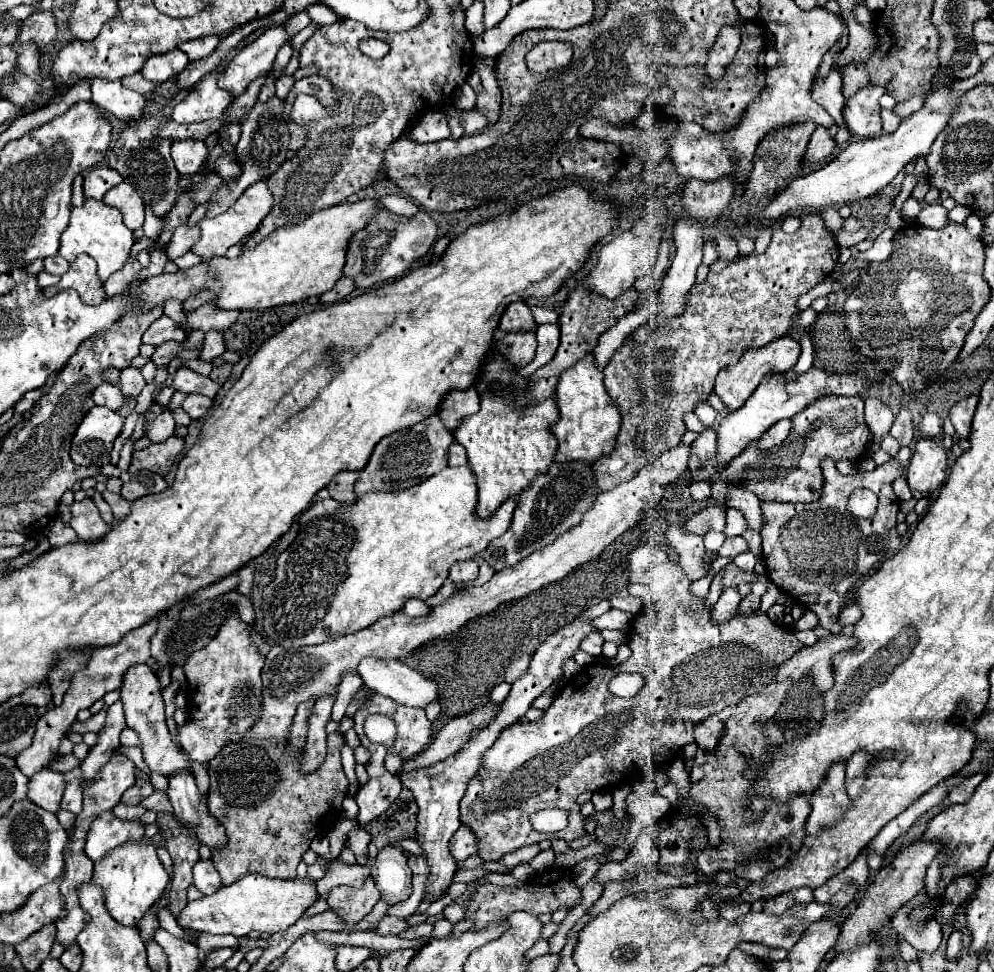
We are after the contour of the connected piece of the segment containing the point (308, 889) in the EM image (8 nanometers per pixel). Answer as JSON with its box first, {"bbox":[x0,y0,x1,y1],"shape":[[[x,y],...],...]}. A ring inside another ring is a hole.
{"bbox":[177,873,317,937],"shape":[[[247,873],[231,885],[221,885],[213,895],[203,895],[197,901],[189,901],[177,915],[177,923],[183,929],[213,933],[213,935],[235,935],[243,937],[251,931],[277,933],[291,927],[307,907],[317,901],[315,881],[309,879],[269,879],[257,873]]]}

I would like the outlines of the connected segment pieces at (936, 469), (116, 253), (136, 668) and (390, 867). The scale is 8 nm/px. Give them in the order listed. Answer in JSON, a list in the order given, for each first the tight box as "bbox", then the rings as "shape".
[{"bbox":[907,438,947,493],"shape":[[[922,438],[915,445],[907,467],[907,483],[911,491],[931,493],[947,477],[947,450],[933,439]]]},{"bbox":[59,199,135,281],"shape":[[[85,199],[81,207],[71,207],[71,219],[61,235],[59,255],[65,257],[67,261],[75,261],[77,255],[89,253],[97,261],[99,279],[105,281],[111,273],[119,271],[127,263],[133,243],[135,243],[133,231],[123,225],[123,215],[115,207],[109,207],[97,199]]]},{"bbox":[121,663,191,777],"shape":[[[137,663],[137,665],[133,665],[125,671],[123,683],[121,683],[121,703],[123,703],[123,709],[125,709],[127,725],[141,739],[143,759],[149,765],[151,771],[169,777],[173,771],[191,769],[189,759],[185,755],[181,755],[177,751],[175,743],[171,741],[171,735],[169,735],[167,725],[165,725],[165,705],[163,705],[161,691],[159,691],[159,679],[155,677],[155,673],[149,669],[147,663]]]},{"bbox":[371,845,411,903],"shape":[[[385,845],[375,865],[371,867],[371,877],[381,891],[381,899],[387,903],[405,901],[411,895],[411,869],[407,865],[409,851],[399,845]]]}]

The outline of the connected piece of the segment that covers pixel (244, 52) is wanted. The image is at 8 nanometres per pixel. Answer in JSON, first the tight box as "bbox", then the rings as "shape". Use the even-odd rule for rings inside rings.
{"bbox":[219,25,287,97],"shape":[[[281,25],[267,29],[259,39],[243,47],[225,67],[219,79],[219,89],[225,89],[233,97],[245,93],[251,81],[271,71],[277,49],[287,41]]]}

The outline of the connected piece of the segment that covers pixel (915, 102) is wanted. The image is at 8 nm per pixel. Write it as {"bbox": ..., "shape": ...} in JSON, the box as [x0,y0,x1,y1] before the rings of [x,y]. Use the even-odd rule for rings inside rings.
{"bbox":[895,97,925,119],"shape":[[[911,97],[911,99],[907,99],[907,101],[905,101],[905,105],[897,105],[897,107],[895,107],[895,113],[903,119],[903,117],[911,115],[913,111],[921,109],[921,107],[923,107],[923,103],[925,103],[925,97]]]}

